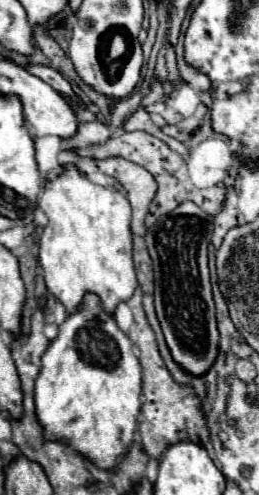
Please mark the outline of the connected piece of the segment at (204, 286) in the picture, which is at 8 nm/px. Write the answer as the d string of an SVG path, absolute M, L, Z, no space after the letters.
M184 201L178 205L170 215L160 217L160 221L154 223L152 229L146 233L146 245L154 263L154 277L156 277L156 291L154 291L154 305L156 315L166 339L166 345L172 353L172 359L190 375L204 377L208 369L216 363L216 357L220 353L220 333L216 327L216 309L210 289L210 277L208 277L208 245L212 235L212 221L214 217L204 213L196 203Z

